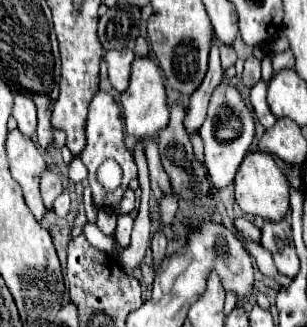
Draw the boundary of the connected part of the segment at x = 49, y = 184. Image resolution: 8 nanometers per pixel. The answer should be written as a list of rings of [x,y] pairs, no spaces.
[[[47,167],[43,173],[41,173],[41,197],[45,201],[45,207],[47,211],[51,211],[51,205],[55,201],[55,197],[63,191],[63,185],[61,185],[61,175],[57,175],[51,167]]]

